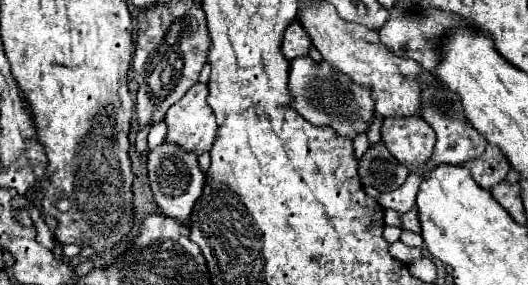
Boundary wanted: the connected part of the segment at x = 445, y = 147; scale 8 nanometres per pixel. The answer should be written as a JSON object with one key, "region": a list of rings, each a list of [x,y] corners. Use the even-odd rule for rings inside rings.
{"region":[[[424,86],[422,90],[422,104],[426,104],[422,108],[422,118],[434,128],[436,132],[436,146],[434,146],[434,154],[430,158],[430,162],[426,162],[426,168],[432,170],[434,164],[466,164],[478,156],[482,156],[484,148],[486,148],[486,140],[472,128],[466,124],[466,114],[462,110],[462,104],[458,100],[458,96],[454,92],[450,92],[446,86],[442,88],[434,88],[434,86]]]}

